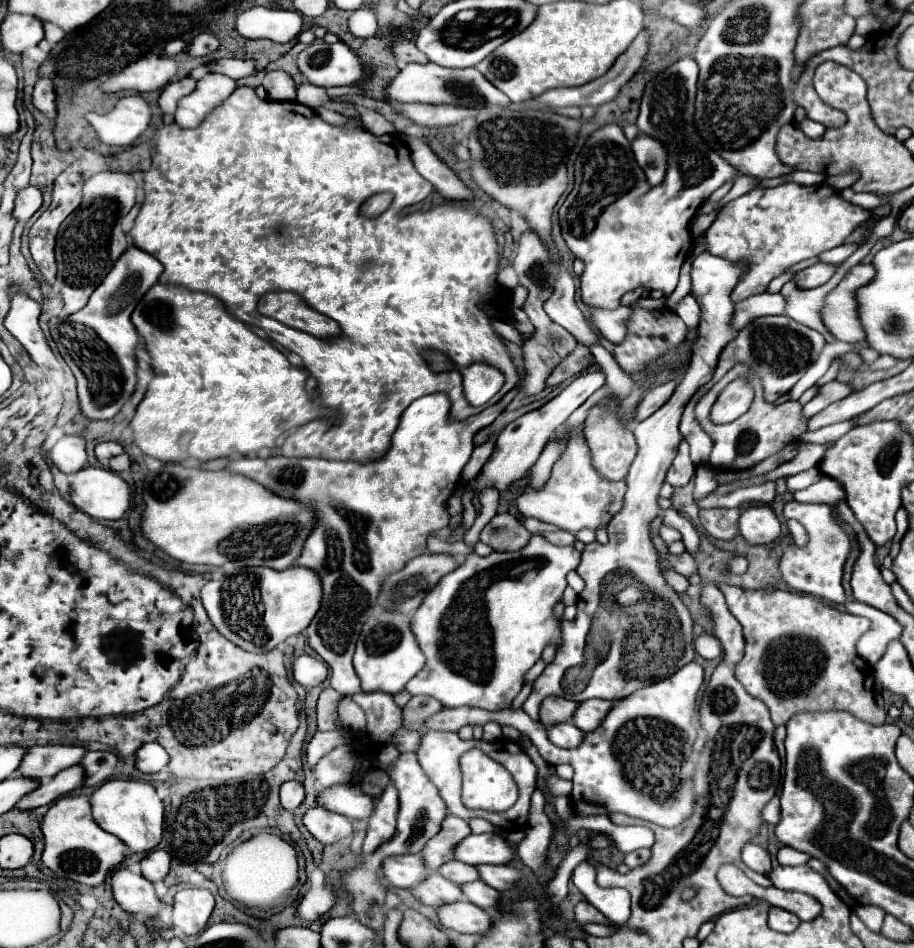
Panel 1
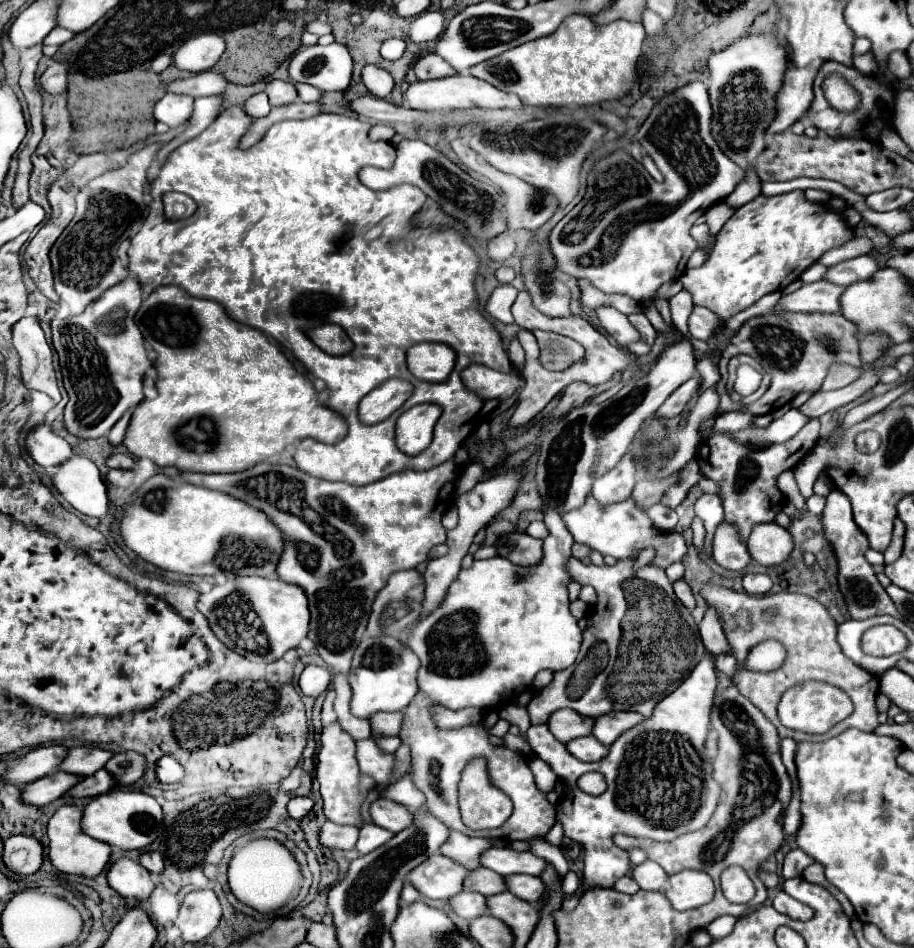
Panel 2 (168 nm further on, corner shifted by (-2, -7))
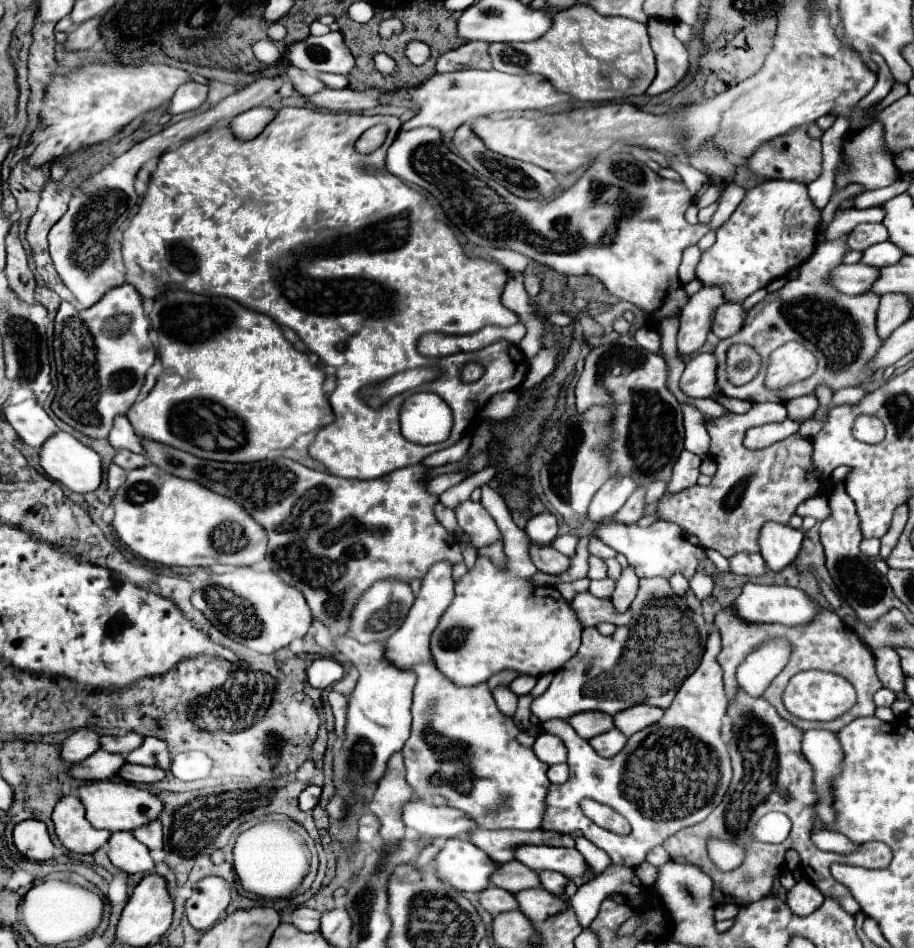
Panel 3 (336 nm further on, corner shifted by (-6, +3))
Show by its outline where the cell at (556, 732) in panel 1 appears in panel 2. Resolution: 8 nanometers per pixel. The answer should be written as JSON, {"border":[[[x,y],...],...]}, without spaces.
{"border":[[[585,736],[585,738],[579,738],[579,740],[571,740],[567,744],[569,752],[583,760],[583,762],[595,762],[595,760],[603,760],[609,752],[609,748],[605,744],[601,744],[595,736]]]}

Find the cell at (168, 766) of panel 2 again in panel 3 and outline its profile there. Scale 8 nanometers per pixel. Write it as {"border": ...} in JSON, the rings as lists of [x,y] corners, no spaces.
{"border":[[[185,752],[173,758],[173,764],[169,770],[179,780],[185,780],[185,782],[199,780],[199,778],[207,778],[211,770],[211,760],[203,752]]]}

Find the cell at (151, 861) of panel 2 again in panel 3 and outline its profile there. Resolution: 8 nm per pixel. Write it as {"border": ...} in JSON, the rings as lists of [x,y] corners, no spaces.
{"border":[[[159,820],[151,822],[151,826],[141,826],[139,830],[133,832],[135,838],[145,844],[149,850],[159,850],[163,846],[163,834],[161,834],[161,826],[159,826]]]}

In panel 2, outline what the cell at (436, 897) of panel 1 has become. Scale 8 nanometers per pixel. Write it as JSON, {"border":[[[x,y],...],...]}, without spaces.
{"border":[[[461,892],[461,894],[453,896],[451,906],[461,918],[467,918],[467,920],[479,918],[479,916],[489,912],[487,898],[483,894],[477,894],[477,892]]]}

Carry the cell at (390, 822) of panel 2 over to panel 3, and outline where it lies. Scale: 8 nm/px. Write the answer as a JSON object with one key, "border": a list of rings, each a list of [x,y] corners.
{"border":[[[411,798],[401,808],[403,824],[419,834],[427,836],[465,836],[467,832],[475,830],[475,822],[471,822],[461,810],[447,808],[447,806],[433,806],[419,798]]]}

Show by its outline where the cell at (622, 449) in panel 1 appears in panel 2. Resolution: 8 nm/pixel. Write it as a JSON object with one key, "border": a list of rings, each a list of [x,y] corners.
{"border":[[[625,454],[623,460],[613,470],[595,480],[593,498],[603,506],[611,506],[615,502],[627,500],[633,492],[633,486],[635,486],[635,460],[631,454]]]}

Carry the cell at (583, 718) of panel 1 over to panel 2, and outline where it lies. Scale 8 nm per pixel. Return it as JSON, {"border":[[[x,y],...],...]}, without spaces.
{"border":[[[611,712],[605,716],[595,718],[593,736],[603,742],[605,746],[611,746],[627,728],[633,728],[633,724],[641,722],[643,716],[635,712]]]}

